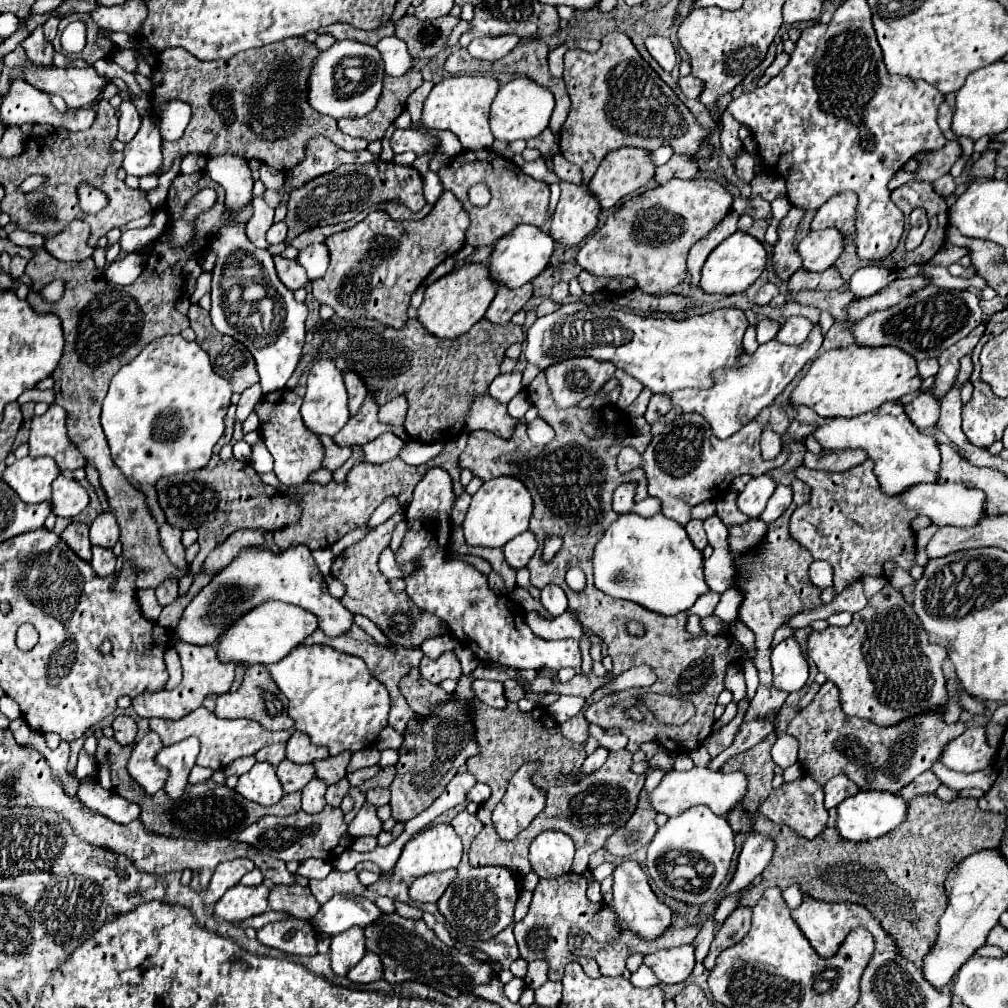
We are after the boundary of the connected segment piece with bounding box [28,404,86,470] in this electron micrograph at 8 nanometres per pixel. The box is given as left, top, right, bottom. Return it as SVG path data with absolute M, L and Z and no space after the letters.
M52 404L46 414L32 420L34 432L30 444L30 456L50 456L62 470L74 470L86 464L76 444L68 438L66 410Z

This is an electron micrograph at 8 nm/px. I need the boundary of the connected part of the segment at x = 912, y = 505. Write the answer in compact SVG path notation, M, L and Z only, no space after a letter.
M916 484L910 486L908 490L904 490L904 494L896 496L904 508L908 510L916 510L922 516L928 516L934 524L946 526L974 526L978 522L978 518L984 514L982 506L984 506L984 494L980 494L980 490L970 490L964 484Z

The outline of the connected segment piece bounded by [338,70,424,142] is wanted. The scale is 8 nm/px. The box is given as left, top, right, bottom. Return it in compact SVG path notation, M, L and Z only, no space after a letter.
M412 70L400 78L386 76L384 88L378 106L362 116L362 118L342 118L338 120L338 126L348 136L360 136L368 142L382 140L386 134L386 128L402 114L406 106L406 98L422 84L422 74L418 70Z

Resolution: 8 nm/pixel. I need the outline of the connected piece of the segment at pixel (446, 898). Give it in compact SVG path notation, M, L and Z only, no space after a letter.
M462 810L452 820L452 826L462 838L464 856L458 866L458 876L452 880L452 884L446 888L446 892L438 900L438 910L444 914L444 918L450 922L450 926L462 938L472 940L472 942L490 940L514 922L514 906L516 906L516 900L520 894L520 874L514 870L502 868L502 866L472 868L468 864L468 848L470 848L470 842L474 840L474 836L482 830L482 824L474 814L468 814L466 810Z

